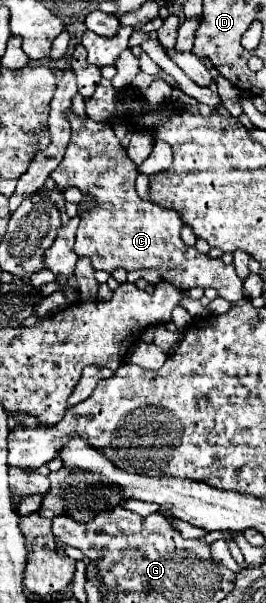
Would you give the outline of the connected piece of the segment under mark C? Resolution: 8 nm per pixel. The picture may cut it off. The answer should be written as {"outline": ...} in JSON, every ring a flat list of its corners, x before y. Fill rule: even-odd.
{"outline":[[69,112,69,122,73,128,71,142,65,150,61,164,53,170,53,180,61,190,77,186,81,192,89,192,97,198,95,208,81,214,77,228,75,254,93,260,97,270,111,272,113,268,125,268,127,272,153,268,159,276,173,284,177,290,185,292,193,286,213,286,221,298,237,302,243,298,243,280,235,274,233,264,225,264,221,258,209,258,197,252,195,246,185,246,179,236,183,226,181,216,169,208,161,208,153,202,145,202,135,192,137,166,121,148,113,134,111,124,83,120]]}

